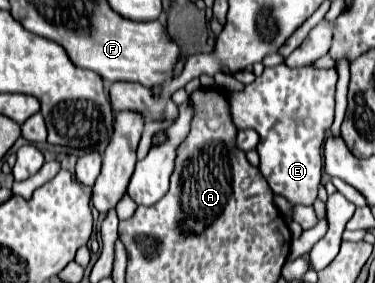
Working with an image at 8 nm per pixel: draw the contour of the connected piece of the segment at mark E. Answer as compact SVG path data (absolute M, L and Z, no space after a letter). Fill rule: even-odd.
M286 63L276 67L266 67L254 83L246 85L242 91L226 93L230 105L232 123L238 129L254 129L260 135L260 143L256 147L260 155L260 171L268 181L270 189L276 195L286 197L292 205L312 205L318 197L320 177L322 177L322 147L326 141L326 131L334 121L334 93L336 93L338 71L336 69L316 69L312 65L306 67L288 67Z

